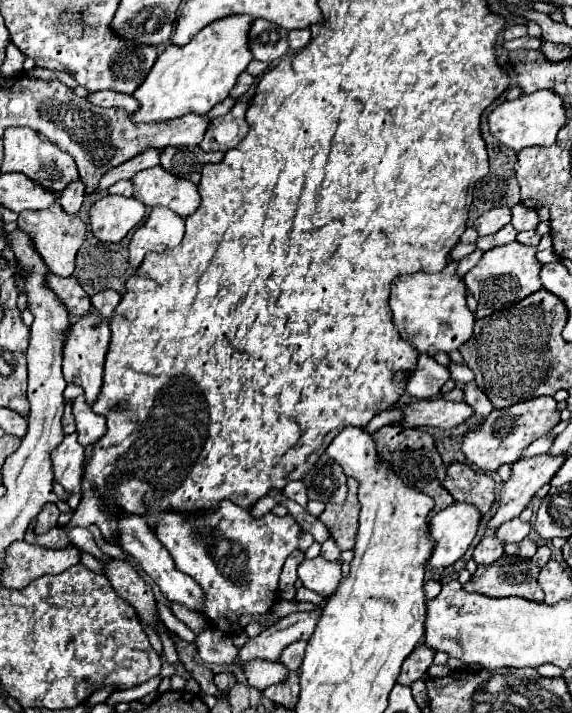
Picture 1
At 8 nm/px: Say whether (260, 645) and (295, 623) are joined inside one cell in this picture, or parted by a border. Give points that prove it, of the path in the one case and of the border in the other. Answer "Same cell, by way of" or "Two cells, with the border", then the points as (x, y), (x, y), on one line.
Same cell, by way of (279, 635)

